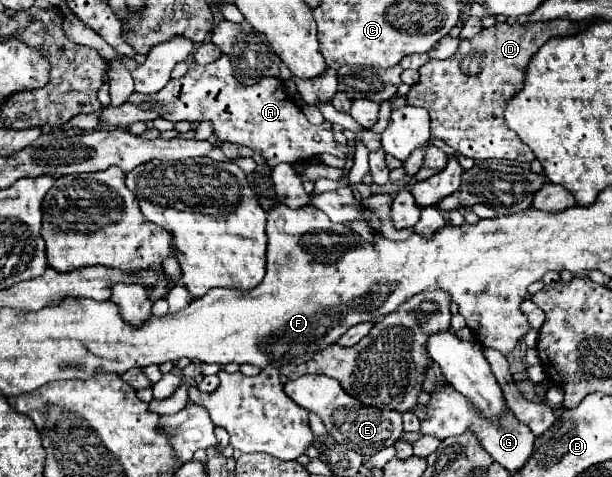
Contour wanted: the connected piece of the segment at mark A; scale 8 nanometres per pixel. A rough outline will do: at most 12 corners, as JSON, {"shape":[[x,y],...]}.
{"shape":[[228,56],[156,94],[134,92],[102,122],[208,120],[218,142],[270,168],[334,146],[278,78],[240,86]]}

